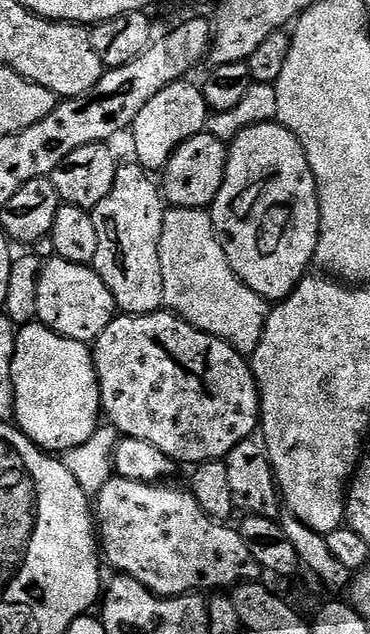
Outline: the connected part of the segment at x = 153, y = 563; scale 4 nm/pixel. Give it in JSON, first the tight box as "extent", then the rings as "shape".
{"extent":[95,475,263,597],"shape":[[[115,475],[105,484],[103,491],[99,491],[99,495],[95,498],[95,529],[99,534],[100,552],[103,554],[104,560],[110,568],[116,570],[118,574],[126,577],[134,577],[136,581],[142,581],[147,588],[152,589],[154,593],[162,597],[183,597],[196,594],[198,591],[205,591],[201,589],[225,591],[242,582],[252,582],[254,579],[260,578],[263,570],[260,565],[255,563],[255,559],[251,555],[247,543],[241,538],[240,532],[238,532],[236,528],[228,529],[230,527],[228,524],[218,523],[214,521],[213,518],[206,515],[203,511],[203,507],[199,507],[199,503],[193,497],[193,494],[189,492],[188,488],[181,487],[181,489],[176,489],[175,486],[169,484],[173,483],[132,481],[131,479],[123,479]]]}

